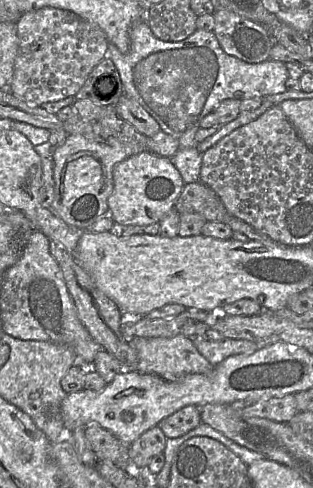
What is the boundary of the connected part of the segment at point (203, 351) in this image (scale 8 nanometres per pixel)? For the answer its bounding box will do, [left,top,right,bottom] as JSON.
[189,337,258,367]

